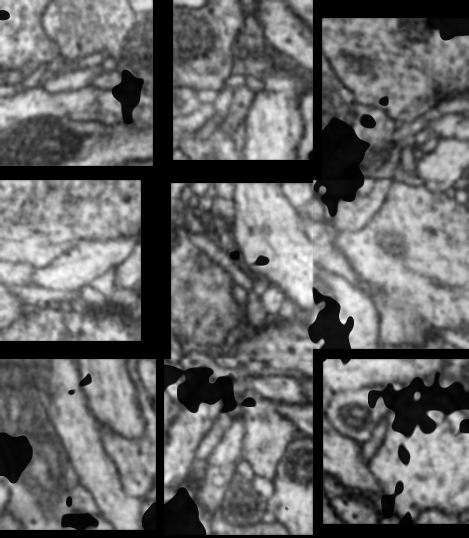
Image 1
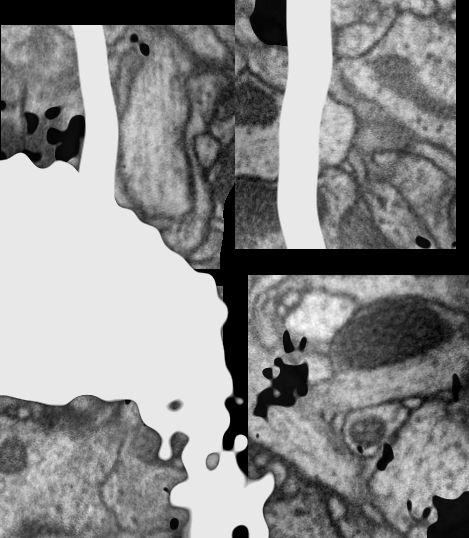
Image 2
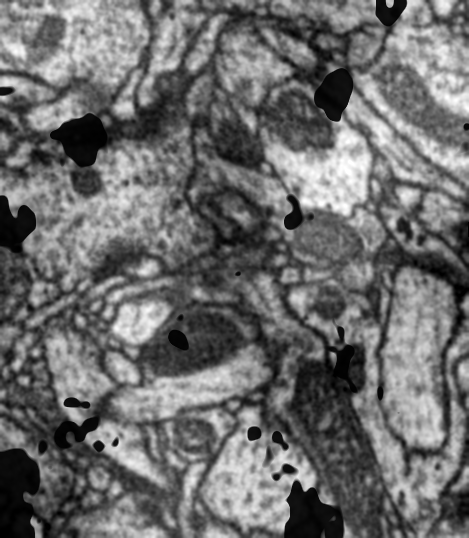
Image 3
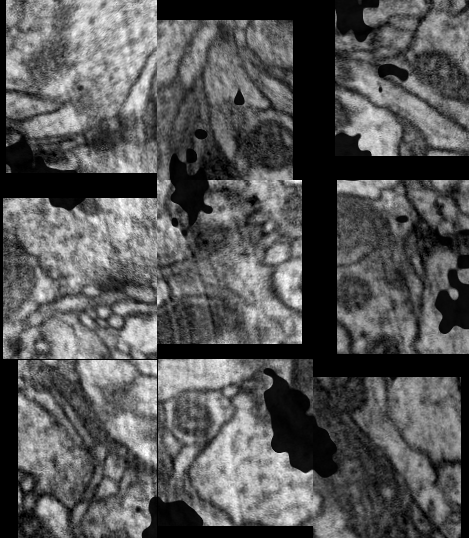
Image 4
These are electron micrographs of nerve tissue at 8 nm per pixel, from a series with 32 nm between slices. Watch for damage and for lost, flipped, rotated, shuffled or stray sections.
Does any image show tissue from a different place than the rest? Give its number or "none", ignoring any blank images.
none

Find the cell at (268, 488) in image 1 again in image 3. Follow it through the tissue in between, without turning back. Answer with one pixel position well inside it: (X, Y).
(248, 117)

